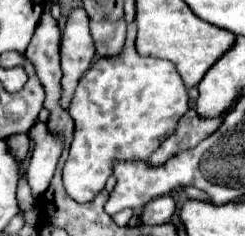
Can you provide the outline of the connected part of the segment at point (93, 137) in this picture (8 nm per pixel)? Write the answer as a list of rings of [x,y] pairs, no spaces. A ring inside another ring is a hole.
[[[131,22],[127,26],[125,52],[121,52],[117,60],[95,60],[89,72],[79,80],[69,104],[69,114],[75,120],[75,138],[63,166],[63,184],[67,194],[81,204],[89,204],[97,192],[105,188],[113,160],[147,160],[189,108],[187,88],[175,64],[139,56],[135,50],[135,34],[137,26]]]

